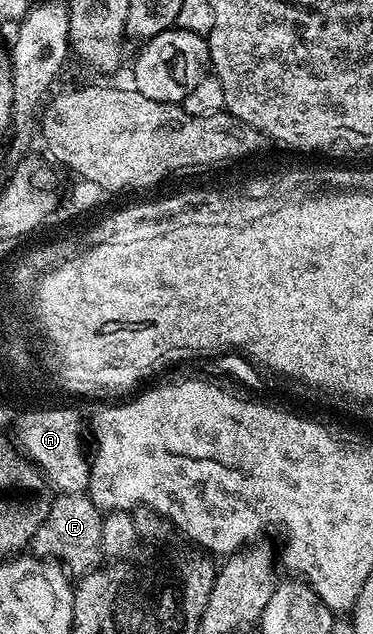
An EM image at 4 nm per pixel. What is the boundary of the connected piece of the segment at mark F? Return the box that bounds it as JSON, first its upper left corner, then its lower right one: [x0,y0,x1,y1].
[31,494,102,577]

